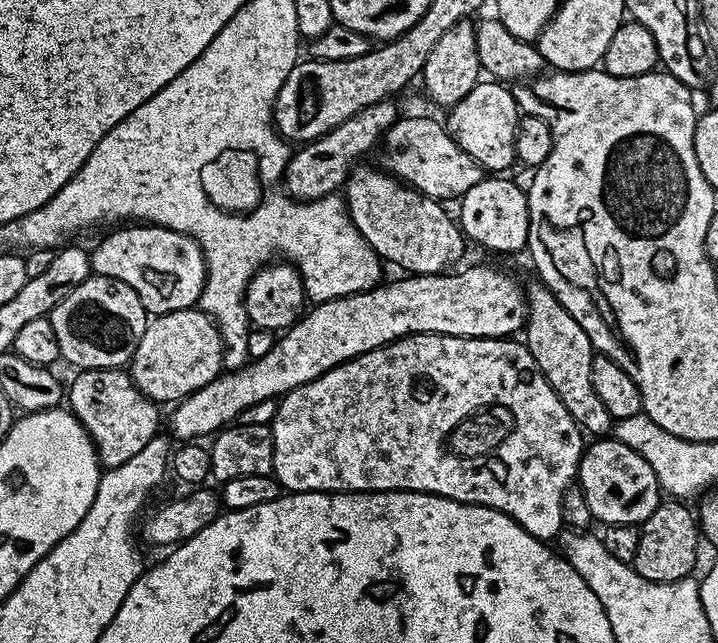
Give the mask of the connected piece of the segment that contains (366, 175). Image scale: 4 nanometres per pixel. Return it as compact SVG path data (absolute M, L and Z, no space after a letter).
M360 162L348 173L346 183L346 207L352 224L366 238L366 242L376 251L381 261L397 264L404 268L405 273L425 276L435 272L447 272L452 264L464 252L466 237L457 221L448 217L448 212L443 203L433 200L431 196L423 196L415 188L396 179L395 176L381 170L379 167L371 168L370 165Z

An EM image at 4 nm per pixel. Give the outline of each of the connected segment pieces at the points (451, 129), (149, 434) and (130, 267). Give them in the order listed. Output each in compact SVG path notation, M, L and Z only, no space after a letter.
M481 82L466 98L447 109L446 127L456 145L477 160L481 168L492 174L504 174L511 164L517 163L514 138L521 115L511 87L500 82Z
M86 368L75 375L66 388L66 404L88 431L101 465L109 469L130 462L161 431L157 401L143 396L124 368Z
M120 226L91 249L92 270L97 276L126 282L138 294L149 317L170 314L199 305L208 271L200 244L184 232L159 226Z

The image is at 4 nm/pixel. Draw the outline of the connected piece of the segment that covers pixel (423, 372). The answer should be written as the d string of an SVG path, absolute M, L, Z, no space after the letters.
M414 334L370 350L345 364L339 364L317 380L306 382L294 390L285 392L276 405L276 416L270 423L274 438L274 462L272 475L288 492L433 492L463 504L477 504L505 512L518 522L534 538L545 542L559 537L562 532L562 494L577 479L580 460L586 447L585 437L570 418L570 410L562 406L558 394L546 382L538 362L530 354L527 343L516 338L483 340L473 336L443 336L442 334Z

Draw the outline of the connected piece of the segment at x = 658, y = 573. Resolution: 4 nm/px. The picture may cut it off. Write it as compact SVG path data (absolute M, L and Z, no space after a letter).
M676 498L665 499L639 525L638 554L634 554L632 567L642 578L659 584L673 584L675 580L686 580L693 575L696 568L696 555L702 545L702 532L698 527L698 516L687 508L687 503Z

